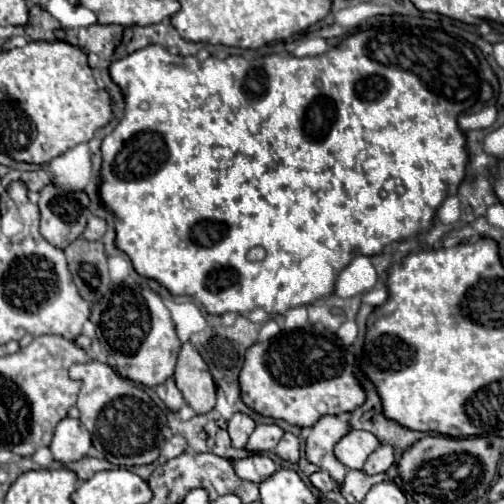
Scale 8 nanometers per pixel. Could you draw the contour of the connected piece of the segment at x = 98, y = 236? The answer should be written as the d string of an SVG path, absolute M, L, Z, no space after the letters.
M91 216L89 224L87 224L85 232L83 232L83 236L87 240L103 240L105 232L107 232L107 222L103 218L99 218L99 216Z

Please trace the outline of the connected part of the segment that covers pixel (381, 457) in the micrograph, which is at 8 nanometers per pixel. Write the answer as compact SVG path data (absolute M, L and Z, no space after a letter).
M389 444L379 446L365 462L365 472L367 474L379 474L379 472L387 472L389 466L395 464L395 450Z

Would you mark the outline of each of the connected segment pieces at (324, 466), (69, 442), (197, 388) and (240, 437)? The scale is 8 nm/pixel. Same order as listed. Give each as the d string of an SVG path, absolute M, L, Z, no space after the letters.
M323 416L313 428L311 428L311 434L307 438L307 444L305 444L305 452L307 452L307 458L309 462L317 464L321 470L329 472L331 478L341 484L345 474L347 474L347 468L343 464L339 464L333 448L335 444L351 430L349 426L349 420L343 418L343 416Z
M65 416L55 426L55 434L49 444L49 450L53 452L55 460L63 464L81 460L83 456L87 456L89 448L91 448L91 436L81 420Z
M185 342L181 346L173 378L175 378L175 384L179 386L179 390L183 392L183 398L197 414L205 414L205 412L213 410L215 382L211 378L211 372L207 368L205 360L191 346L191 342Z
M237 412L231 420L229 420L229 434L231 434L231 440L233 440L233 446L241 448L247 444L251 432L255 430L255 420L243 412Z

